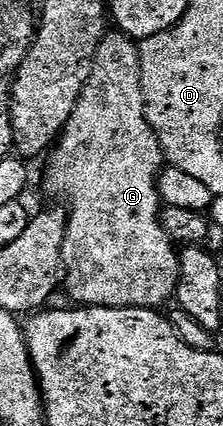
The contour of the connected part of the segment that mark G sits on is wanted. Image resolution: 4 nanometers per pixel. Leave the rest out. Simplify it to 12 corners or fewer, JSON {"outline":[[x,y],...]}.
{"outline":[[107,33],[49,156],[64,291],[165,308],[179,248],[138,43]]}

